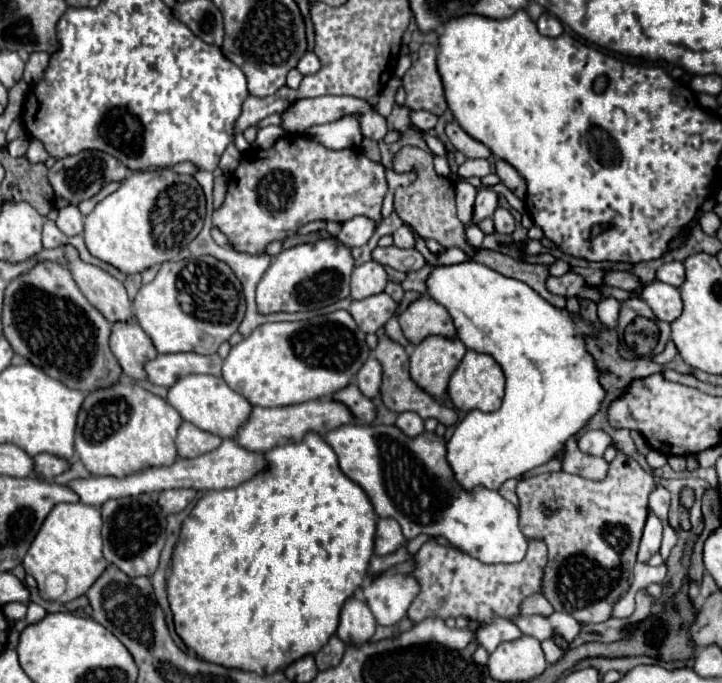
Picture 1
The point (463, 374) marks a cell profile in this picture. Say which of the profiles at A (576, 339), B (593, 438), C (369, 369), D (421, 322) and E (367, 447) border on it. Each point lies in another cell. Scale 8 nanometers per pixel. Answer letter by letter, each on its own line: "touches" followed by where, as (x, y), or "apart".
A: touches (503, 376)
B: apart
C: apart
D: apart
E: apart

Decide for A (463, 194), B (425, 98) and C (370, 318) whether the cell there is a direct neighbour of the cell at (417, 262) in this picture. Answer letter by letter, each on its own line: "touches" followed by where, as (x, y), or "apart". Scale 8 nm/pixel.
A: apart
B: apart
C: apart

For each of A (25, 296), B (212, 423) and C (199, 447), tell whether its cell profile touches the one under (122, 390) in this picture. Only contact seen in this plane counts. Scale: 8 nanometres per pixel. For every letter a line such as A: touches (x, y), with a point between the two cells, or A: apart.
A: touches (103, 388)
B: touches (173, 408)
C: touches (175, 440)

